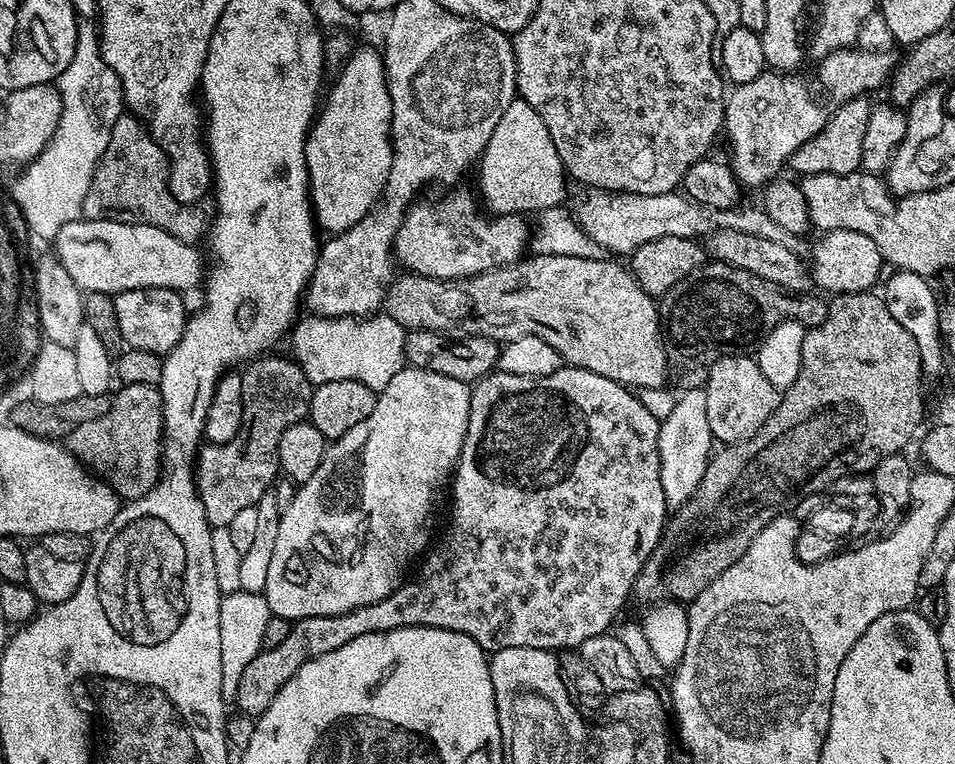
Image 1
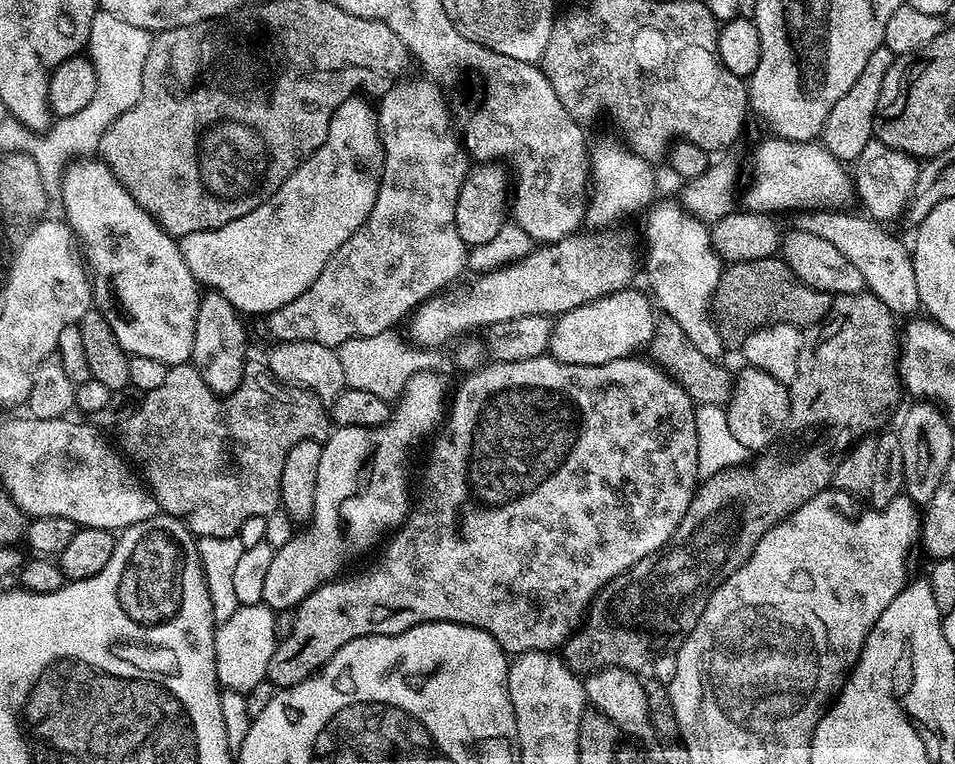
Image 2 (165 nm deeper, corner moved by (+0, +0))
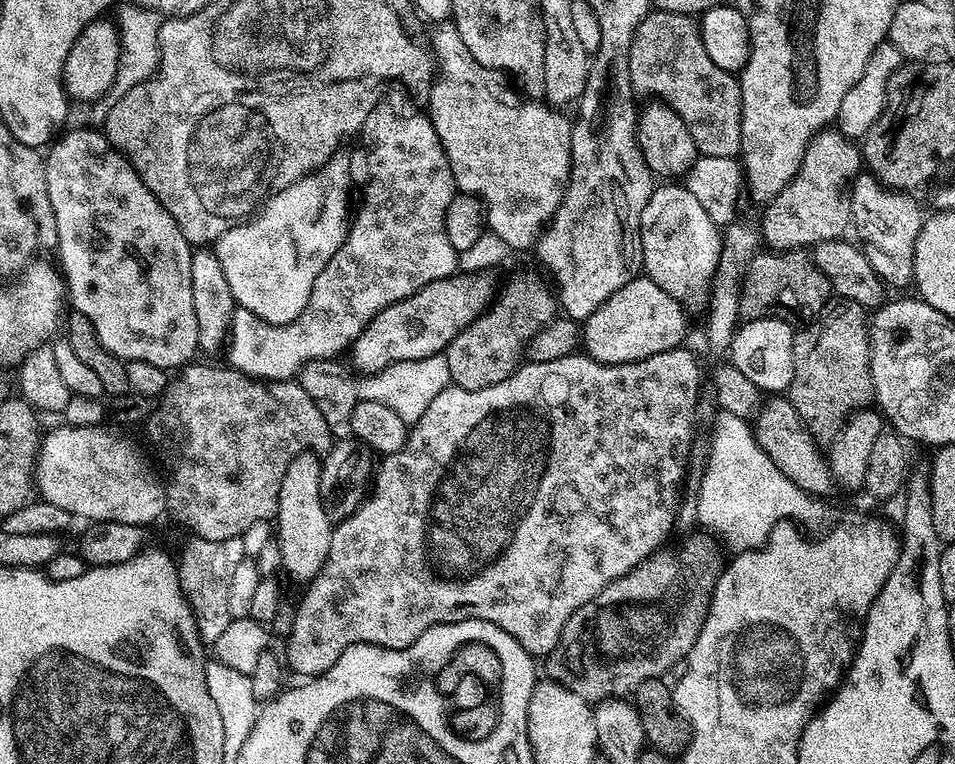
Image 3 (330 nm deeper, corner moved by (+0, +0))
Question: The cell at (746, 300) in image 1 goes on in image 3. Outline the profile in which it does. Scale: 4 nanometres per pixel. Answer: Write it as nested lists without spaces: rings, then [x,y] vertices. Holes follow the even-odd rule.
[[[760,250],[748,264],[748,273],[740,291],[740,314],[744,320],[775,316],[789,322],[811,322],[833,296],[832,283],[807,251]]]

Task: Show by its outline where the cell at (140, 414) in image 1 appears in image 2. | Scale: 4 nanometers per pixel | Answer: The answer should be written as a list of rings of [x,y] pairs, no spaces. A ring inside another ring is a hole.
[[[189,362],[171,365],[166,378],[162,381],[162,386],[158,386],[158,390],[150,390],[143,393],[142,399],[132,408],[130,418],[119,421],[119,428],[119,451],[138,469],[143,483],[152,497],[156,499],[157,509],[165,516],[172,516],[175,520],[181,520],[192,532],[192,535],[197,538],[201,536],[206,538],[226,538],[227,536],[237,535],[246,518],[253,518],[259,515],[266,517],[275,508],[281,507],[280,487],[282,486],[282,466],[286,466],[286,454],[290,454],[290,449],[298,446],[298,442],[303,440],[319,440],[321,442],[327,440],[330,435],[330,412],[326,404],[313,391],[276,379],[263,363],[249,362],[244,368],[242,382],[238,386],[238,390],[234,390],[229,396],[218,397],[208,389],[206,382],[202,382],[198,370]]]

